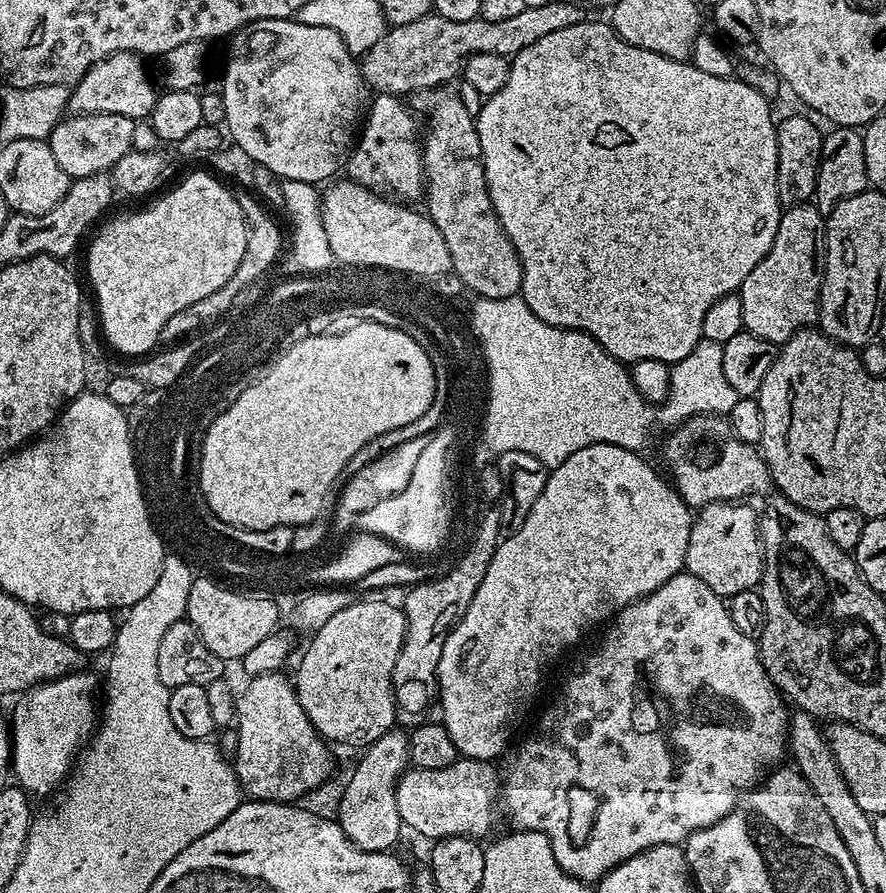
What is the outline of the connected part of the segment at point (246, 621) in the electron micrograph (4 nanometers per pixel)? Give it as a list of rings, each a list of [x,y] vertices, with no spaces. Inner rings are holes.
[[[202,578],[193,579],[190,586],[190,602],[186,619],[202,634],[202,642],[218,654],[218,658],[225,662],[239,661],[246,654],[250,654],[253,646],[258,646],[262,638],[277,631],[280,612],[277,601],[270,599],[246,602],[244,596],[228,596],[220,593],[220,589],[213,588],[212,582]]]

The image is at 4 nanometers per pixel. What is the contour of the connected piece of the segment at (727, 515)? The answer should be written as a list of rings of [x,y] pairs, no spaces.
[[[748,502],[707,504],[699,509],[692,521],[684,567],[694,578],[702,578],[714,594],[725,598],[756,588],[764,573],[757,509],[752,509]]]

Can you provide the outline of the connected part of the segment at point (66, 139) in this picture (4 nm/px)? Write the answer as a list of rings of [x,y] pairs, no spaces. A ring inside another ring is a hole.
[[[68,114],[54,126],[47,142],[58,166],[72,180],[81,180],[99,172],[107,173],[122,154],[133,151],[131,138],[137,125],[137,121],[122,114]]]

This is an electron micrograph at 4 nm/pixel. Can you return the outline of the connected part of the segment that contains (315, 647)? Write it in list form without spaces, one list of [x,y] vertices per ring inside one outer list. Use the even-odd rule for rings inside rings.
[[[360,598],[356,603],[346,606],[346,610],[338,610],[326,626],[311,633],[308,649],[300,660],[294,675],[294,687],[298,694],[298,702],[302,702],[302,710],[306,710],[306,718],[316,728],[316,733],[333,745],[345,744],[348,748],[363,750],[368,748],[382,734],[393,731],[396,724],[396,697],[392,695],[392,675],[394,662],[398,662],[398,654],[404,645],[406,622],[403,611],[396,608],[384,598]]]

